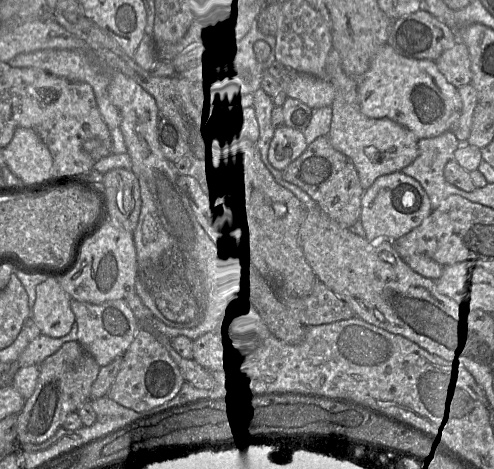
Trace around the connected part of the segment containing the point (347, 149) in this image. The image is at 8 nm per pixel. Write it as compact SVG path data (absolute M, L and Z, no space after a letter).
M332 49L326 61L325 77L335 89L332 103L332 121L327 137L331 145L347 156L354 164L361 186L366 190L380 176L401 171L418 156L418 140L415 134L388 118L369 118L359 108L357 80L345 74L338 52Z

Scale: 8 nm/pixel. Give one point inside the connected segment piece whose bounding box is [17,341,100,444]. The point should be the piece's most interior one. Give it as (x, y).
(65, 379)

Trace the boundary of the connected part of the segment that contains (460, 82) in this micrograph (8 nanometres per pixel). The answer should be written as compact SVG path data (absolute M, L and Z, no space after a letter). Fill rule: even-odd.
M461 41L444 51L436 60L439 71L457 89L471 83L472 72L468 47Z

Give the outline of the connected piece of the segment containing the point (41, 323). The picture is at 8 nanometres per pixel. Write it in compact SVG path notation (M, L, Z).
M49 278L36 287L36 300L31 318L41 334L53 338L67 335L75 323L71 297L61 287L59 279Z

